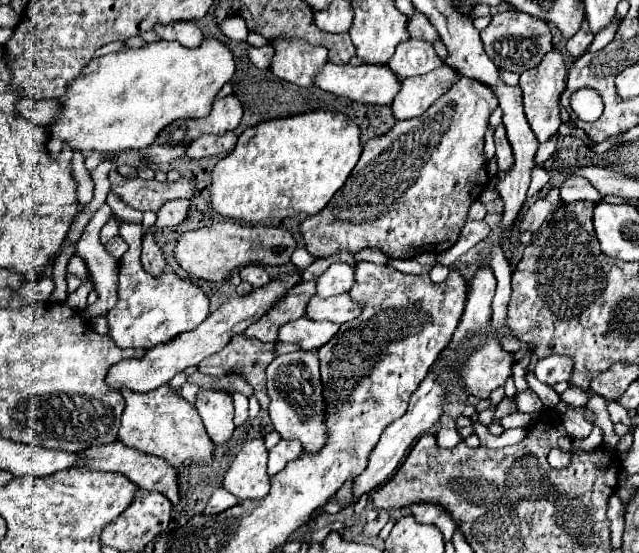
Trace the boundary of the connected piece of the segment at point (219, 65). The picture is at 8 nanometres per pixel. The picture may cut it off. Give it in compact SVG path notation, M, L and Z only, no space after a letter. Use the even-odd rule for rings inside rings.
M204 37L196 49L188 49L178 41L154 41L140 49L96 57L60 97L64 113L50 125L48 151L58 155L64 141L84 155L90 151L116 153L148 147L168 123L206 117L218 91L234 73L234 51L216 37Z

